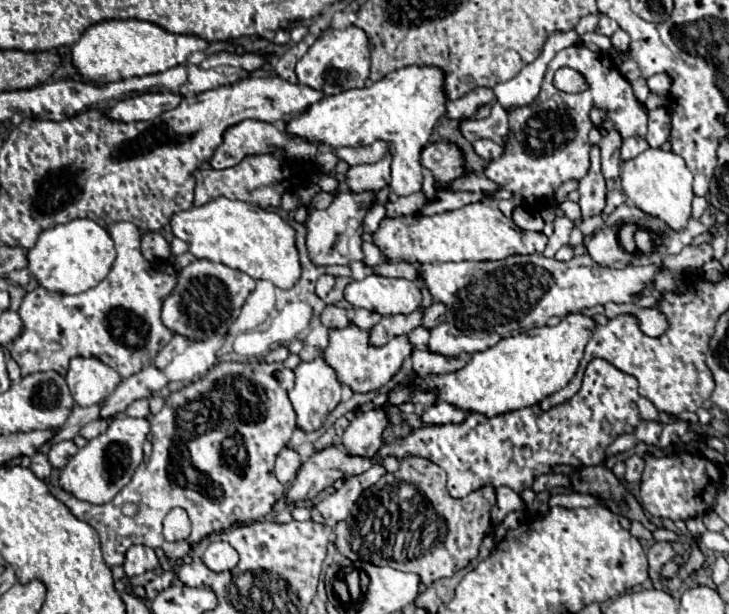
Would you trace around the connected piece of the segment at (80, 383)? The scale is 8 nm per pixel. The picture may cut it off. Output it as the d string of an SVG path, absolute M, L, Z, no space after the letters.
M96 357L70 359L66 383L80 407L90 407L104 401L120 381L122 377Z

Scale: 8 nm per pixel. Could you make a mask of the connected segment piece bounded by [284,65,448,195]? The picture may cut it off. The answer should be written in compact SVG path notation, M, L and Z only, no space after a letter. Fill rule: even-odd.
M408 65L362 89L324 97L302 115L292 117L284 131L300 139L326 143L334 149L362 147L376 139L386 141L393 152L390 189L396 195L410 195L422 189L420 151L430 141L436 121L446 113L446 101L442 69L434 65ZM394 151L398 151L398 177L394 177Z

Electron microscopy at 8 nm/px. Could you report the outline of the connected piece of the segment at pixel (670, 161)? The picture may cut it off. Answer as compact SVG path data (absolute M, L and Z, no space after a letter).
M646 149L638 157L630 161L622 161L620 179L622 179L622 189L632 201L632 205L636 205L648 215L660 217L676 231L686 227L690 219L694 193L692 193L692 173L686 167L686 161L682 161L682 157L678 157L672 151Z

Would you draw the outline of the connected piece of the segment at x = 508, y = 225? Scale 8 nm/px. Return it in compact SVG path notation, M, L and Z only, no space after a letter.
M470 203L462 209L444 211L438 215L402 215L384 217L372 233L374 245L388 261L408 263L446 263L446 261L496 261L516 253L542 253L546 247L544 233L522 231L500 209L484 203Z

